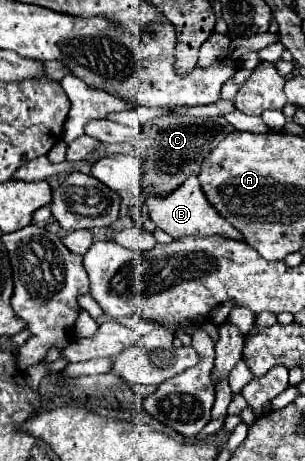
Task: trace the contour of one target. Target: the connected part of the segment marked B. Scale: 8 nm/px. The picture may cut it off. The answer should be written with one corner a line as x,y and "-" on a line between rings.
190,176
178,190
174,190
168,196
148,196
146,198
146,206
150,210
150,220
164,230
166,234
170,234
174,240
184,238
184,236
196,236
196,238
204,238
204,236
226,236
232,240
244,240
244,236
240,234
240,230
236,230
226,218
222,218
218,214
218,210
206,202
208,198
204,196
198,178

